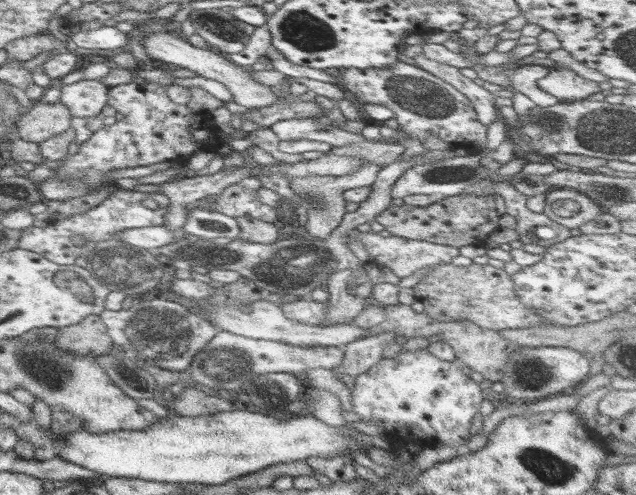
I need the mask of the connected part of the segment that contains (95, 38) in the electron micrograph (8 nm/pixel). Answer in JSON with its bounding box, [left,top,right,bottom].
[68,26,126,49]

